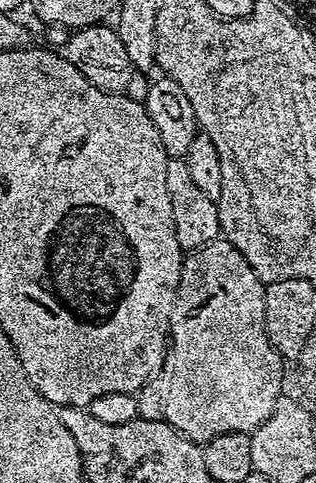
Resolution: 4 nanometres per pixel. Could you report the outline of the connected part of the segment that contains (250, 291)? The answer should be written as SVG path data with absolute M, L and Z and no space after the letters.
M227 241L210 242L205 247L200 247L197 251L191 252L180 264L180 284L176 290L170 321L168 322L170 342L166 347L168 387L166 383L166 390L164 391L164 396L166 397L164 419L167 426L171 427L173 431L177 431L178 434L183 435L186 439L191 439L197 445L203 445L209 439L219 435L251 432L260 426L261 420L270 417L272 411L275 411L278 406L276 398L280 395L280 362L282 362L282 359L266 334L266 324L264 322L265 290L265 284L260 282L259 277L254 273L254 269L250 269L250 265L244 260L242 253L238 253L238 249L234 249L234 245Z

